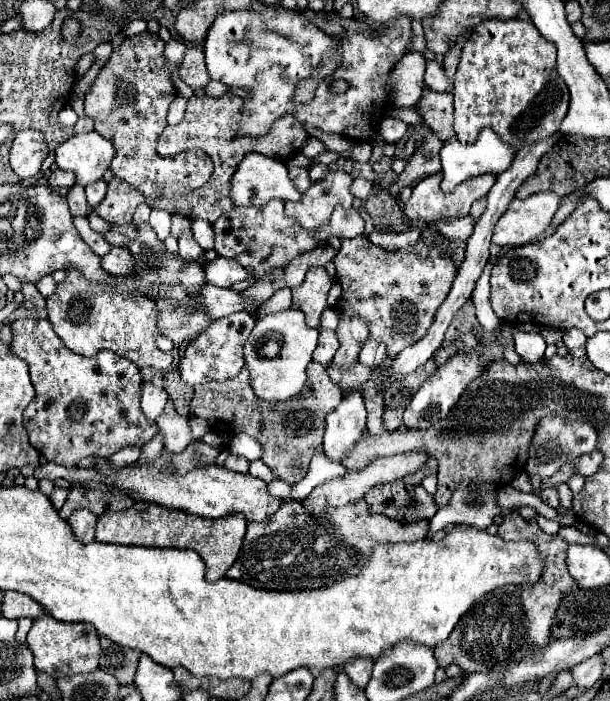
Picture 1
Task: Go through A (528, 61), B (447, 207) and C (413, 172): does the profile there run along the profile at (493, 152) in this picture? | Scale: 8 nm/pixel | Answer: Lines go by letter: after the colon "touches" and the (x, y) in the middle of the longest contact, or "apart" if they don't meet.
A: touches (478, 135)
B: touches (461, 182)
C: touches (439, 156)

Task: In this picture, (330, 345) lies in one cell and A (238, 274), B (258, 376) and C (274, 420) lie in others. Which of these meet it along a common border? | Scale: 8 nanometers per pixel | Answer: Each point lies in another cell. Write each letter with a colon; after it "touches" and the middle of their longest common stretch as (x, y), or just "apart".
A: apart
B: touches (316, 345)
C: touches (319, 363)

